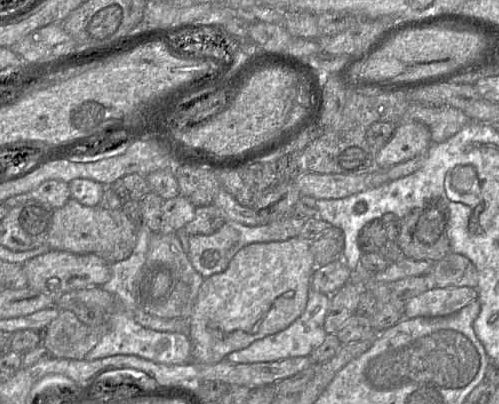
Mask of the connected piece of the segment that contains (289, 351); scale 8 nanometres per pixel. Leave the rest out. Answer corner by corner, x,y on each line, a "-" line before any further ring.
311,288
305,311
287,328
256,340
248,347
229,353
225,360
231,363
257,363
278,361
292,357
310,356
312,351
325,339
325,317
330,306
331,295
318,292

